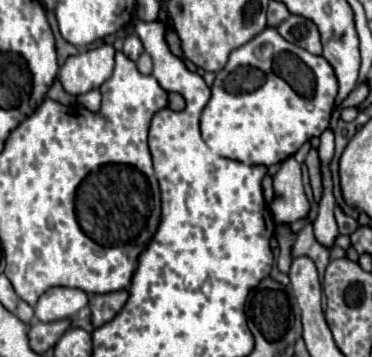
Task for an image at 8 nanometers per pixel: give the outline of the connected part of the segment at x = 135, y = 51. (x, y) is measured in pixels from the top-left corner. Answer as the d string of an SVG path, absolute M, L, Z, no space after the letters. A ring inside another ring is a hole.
M128 35L126 41L124 41L124 49L122 49L122 53L124 53L126 57L130 57L132 61L138 61L138 57L140 57L142 51L144 51L142 41L140 41L136 35Z

